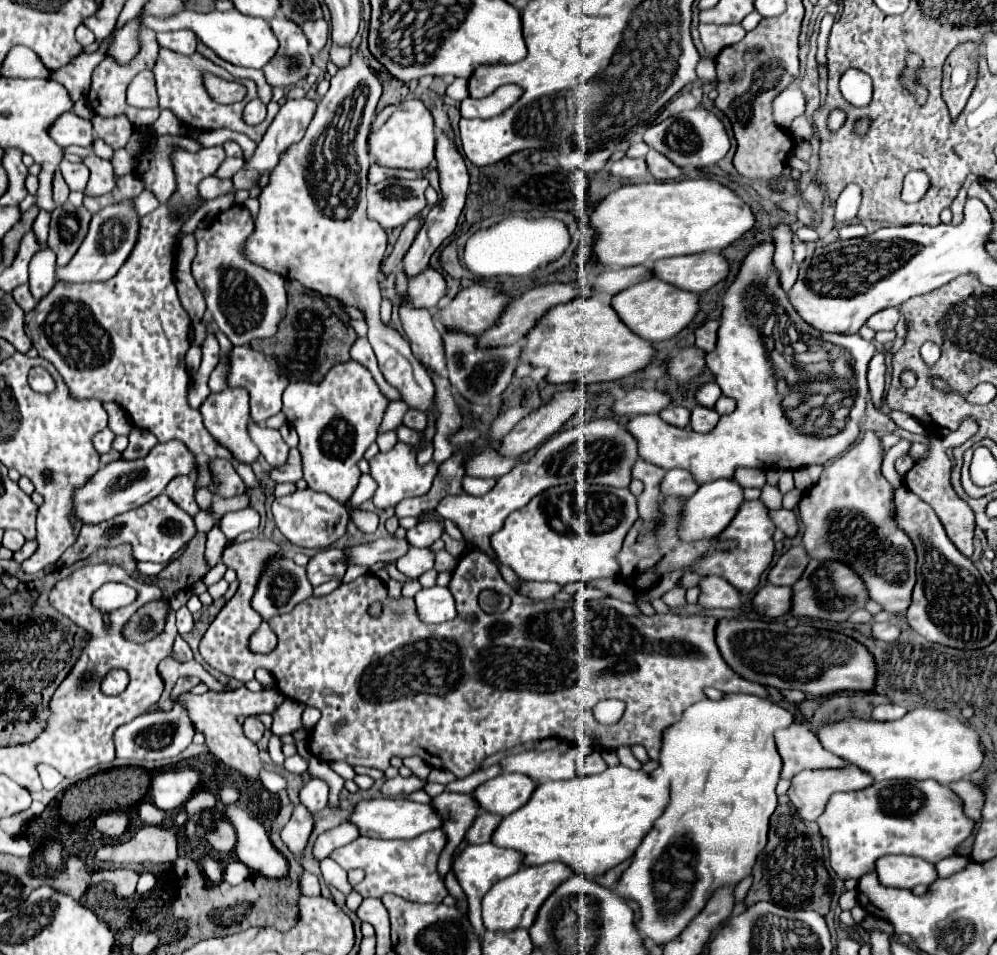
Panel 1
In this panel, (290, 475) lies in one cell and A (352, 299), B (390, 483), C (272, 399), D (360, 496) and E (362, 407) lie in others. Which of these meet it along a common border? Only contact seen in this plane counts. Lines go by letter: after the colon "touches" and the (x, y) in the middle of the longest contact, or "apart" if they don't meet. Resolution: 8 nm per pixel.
A: apart
B: apart
C: apart
D: apart
E: touches (301, 462)

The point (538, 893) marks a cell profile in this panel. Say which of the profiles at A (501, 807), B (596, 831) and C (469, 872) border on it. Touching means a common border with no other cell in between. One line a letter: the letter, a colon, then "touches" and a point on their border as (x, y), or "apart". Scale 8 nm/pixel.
A: apart
B: touches (551, 861)
C: touches (490, 889)

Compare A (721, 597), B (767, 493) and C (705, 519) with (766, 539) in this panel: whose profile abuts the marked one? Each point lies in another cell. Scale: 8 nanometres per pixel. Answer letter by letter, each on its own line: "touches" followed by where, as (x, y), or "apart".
A: touches (727, 581)
B: touches (764, 504)
C: touches (731, 521)

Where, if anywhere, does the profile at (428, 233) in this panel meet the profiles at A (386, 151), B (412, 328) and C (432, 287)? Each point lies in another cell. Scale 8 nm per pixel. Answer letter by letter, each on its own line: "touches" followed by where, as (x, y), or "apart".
A: touches (435, 148)
B: touches (404, 272)
C: touches (420, 272)

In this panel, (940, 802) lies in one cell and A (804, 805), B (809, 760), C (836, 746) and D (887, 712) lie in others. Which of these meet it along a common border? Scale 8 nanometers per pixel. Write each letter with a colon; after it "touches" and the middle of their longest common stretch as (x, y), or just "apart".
A: touches (842, 792)
B: apart
C: touches (913, 779)
D: apart

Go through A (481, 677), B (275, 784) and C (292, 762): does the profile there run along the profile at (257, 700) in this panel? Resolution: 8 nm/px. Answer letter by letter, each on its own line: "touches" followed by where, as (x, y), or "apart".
A: touches (280, 692)
B: touches (259, 773)
C: apart

